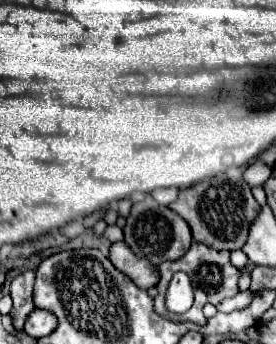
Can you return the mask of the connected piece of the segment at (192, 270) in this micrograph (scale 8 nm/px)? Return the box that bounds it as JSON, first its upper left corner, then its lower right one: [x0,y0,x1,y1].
[153,241,241,325]

